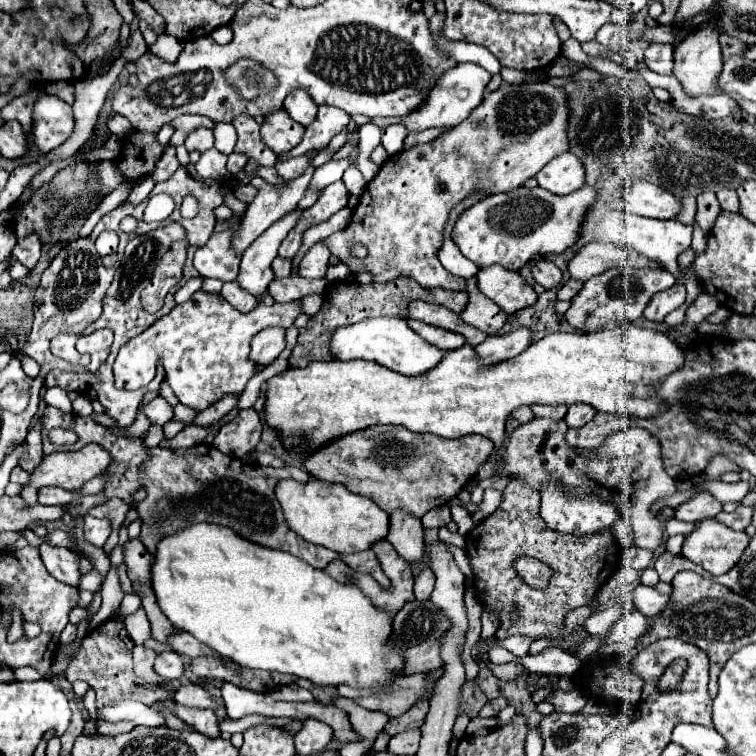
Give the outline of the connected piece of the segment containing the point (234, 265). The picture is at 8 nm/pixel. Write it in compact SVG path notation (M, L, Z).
M238 221L224 233L212 235L208 239L208 245L202 251L196 251L194 263L200 275L222 279L222 281L236 281L240 257L230 249L230 237L236 227Z

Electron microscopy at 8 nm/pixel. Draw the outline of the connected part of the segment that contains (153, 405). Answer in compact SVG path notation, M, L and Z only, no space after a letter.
M158 395L156 399L152 399L150 403L144 403L140 411L142 411L154 425L160 425L160 427L172 419L172 407L170 407L170 403L168 403L164 397L160 397L160 395Z

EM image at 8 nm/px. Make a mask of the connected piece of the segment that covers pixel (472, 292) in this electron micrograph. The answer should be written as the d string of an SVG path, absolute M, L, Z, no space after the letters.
M474 277L468 279L468 295L470 295L470 301L468 301L466 309L460 313L460 317L466 323L470 323L472 327L476 327L488 335L494 335L506 323L506 313L494 301L488 301L478 291Z

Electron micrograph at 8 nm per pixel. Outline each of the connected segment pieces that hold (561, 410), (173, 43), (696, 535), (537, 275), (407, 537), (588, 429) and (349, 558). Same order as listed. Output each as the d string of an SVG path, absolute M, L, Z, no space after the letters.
M532 405L536 417L550 417L550 419L564 419L568 407L566 405Z
M162 33L162 35L158 37L158 43L154 43L150 49L154 51L154 55L164 57L166 61L176 61L178 55L180 55L180 51L184 49L184 43L182 43L180 39L176 39L174 35Z
M714 517L696 523L694 531L686 535L682 545L682 555L698 565L702 565L712 575L724 575L740 559L744 545L748 545L748 535L732 531Z
M534 257L532 259L532 277L544 289L552 289L552 287L558 287L560 285L562 271L552 261L548 261L544 257Z
M406 511L390 513L390 531L386 535L386 541L410 565L422 563L426 545L424 545L424 527L418 517L412 517Z
M598 413L594 417L594 421L586 423L584 427L580 429L568 429L566 433L566 441L574 447L602 447L604 445L604 437L608 437L610 433L610 427L616 427L614 425L616 421L616 415L612 413Z
M362 551L362 553L354 553L354 555L344 555L342 559L346 559L346 563L354 569L354 571L360 571L360 573L368 573L372 575L380 587L388 589L390 587L390 579L384 575L382 567L380 567L380 561L376 559L376 555L372 551Z

